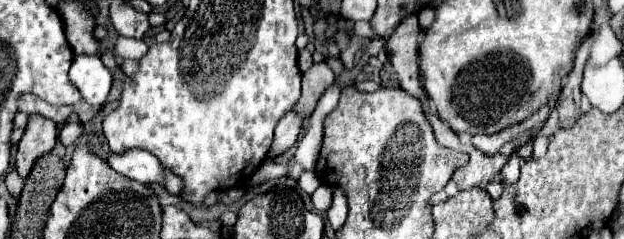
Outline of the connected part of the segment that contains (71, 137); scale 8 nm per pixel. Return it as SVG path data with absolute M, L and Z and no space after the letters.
M68 121L68 123L62 125L58 137L60 137L60 143L62 143L64 147L68 147L68 145L72 145L82 133L84 133L84 125L82 125L80 121Z

